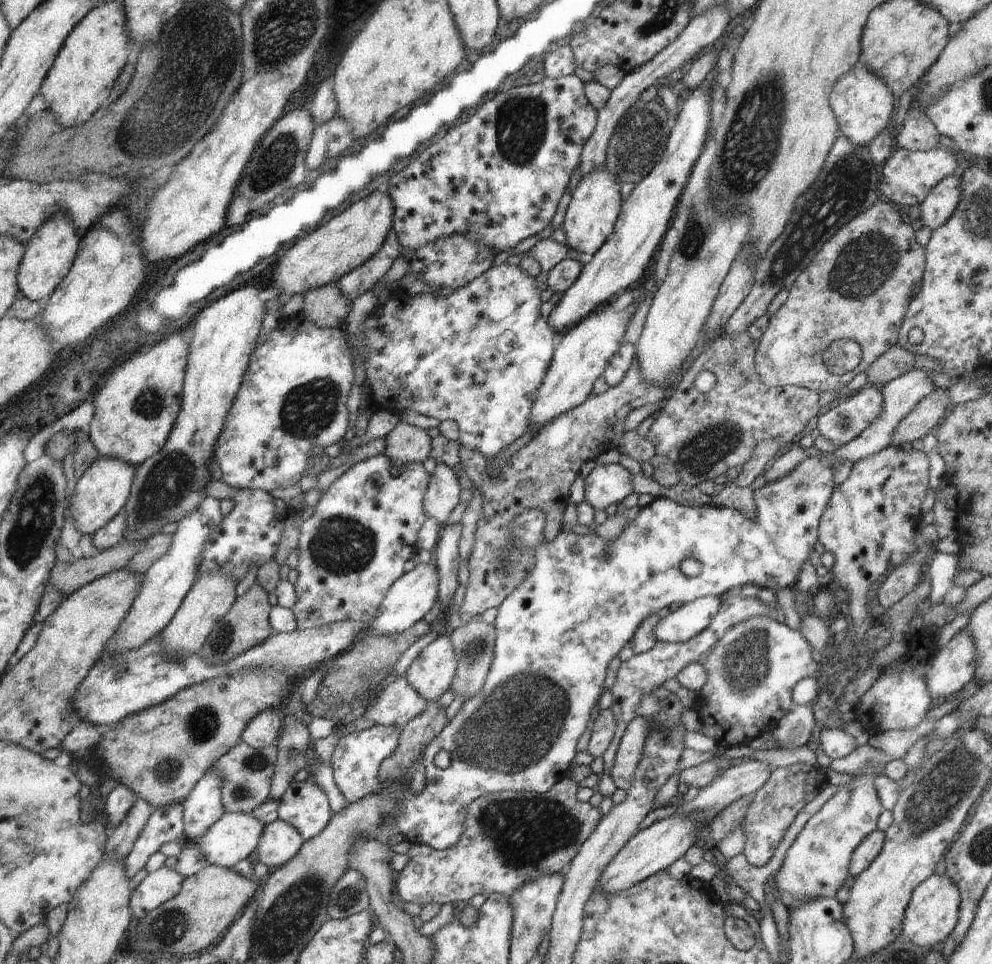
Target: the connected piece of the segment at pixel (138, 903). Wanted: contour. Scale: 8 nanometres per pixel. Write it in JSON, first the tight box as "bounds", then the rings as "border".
{"bounds":[129,866,184,926],"border":[[[166,866],[148,873],[132,890],[129,900],[129,909],[134,918],[133,926],[147,913],[174,898],[180,892],[183,880],[184,877],[179,872]]]}

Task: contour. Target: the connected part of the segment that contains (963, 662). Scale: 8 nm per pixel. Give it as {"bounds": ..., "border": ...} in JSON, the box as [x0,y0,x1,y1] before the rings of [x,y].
{"bounds":[926,626,975,701],"border":[[[967,626],[935,653],[926,672],[927,689],[933,701],[944,701],[975,678],[975,654]]]}

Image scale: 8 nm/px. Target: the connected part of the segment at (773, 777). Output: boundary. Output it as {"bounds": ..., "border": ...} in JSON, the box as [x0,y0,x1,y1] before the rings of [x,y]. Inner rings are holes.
{"bounds":[742,763,826,867],"border":[[[808,763],[773,768],[764,786],[755,792],[743,820],[746,844],[742,853],[752,866],[763,867],[770,862],[798,812],[820,794],[826,782],[824,773]]]}

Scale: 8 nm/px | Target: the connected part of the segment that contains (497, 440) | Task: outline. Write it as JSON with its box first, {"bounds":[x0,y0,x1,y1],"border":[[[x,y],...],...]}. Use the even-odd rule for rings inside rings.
{"bounds":[347,263,559,460],"border":[[[503,263],[500,266],[492,267],[483,272],[478,278],[471,280],[466,286],[460,287],[449,296],[433,295],[433,293],[419,293],[417,295],[406,294],[404,290],[400,292],[400,298],[396,297],[390,289],[390,295],[384,301],[378,301],[376,305],[367,313],[362,320],[359,334],[354,338],[347,338],[349,349],[356,348],[358,356],[364,360],[369,358],[369,362],[364,364],[366,374],[366,386],[370,390],[372,398],[379,409],[386,409],[392,412],[413,410],[425,417],[434,417],[439,421],[455,420],[458,424],[460,436],[457,440],[462,447],[470,450],[478,450],[486,460],[494,458],[500,454],[507,446],[510,446],[517,438],[520,438],[529,428],[529,416],[532,412],[533,400],[538,387],[544,380],[544,375],[550,366],[557,338],[559,337],[553,329],[549,327],[547,320],[540,318],[540,291],[536,287],[534,277],[521,272],[518,266]]]}

